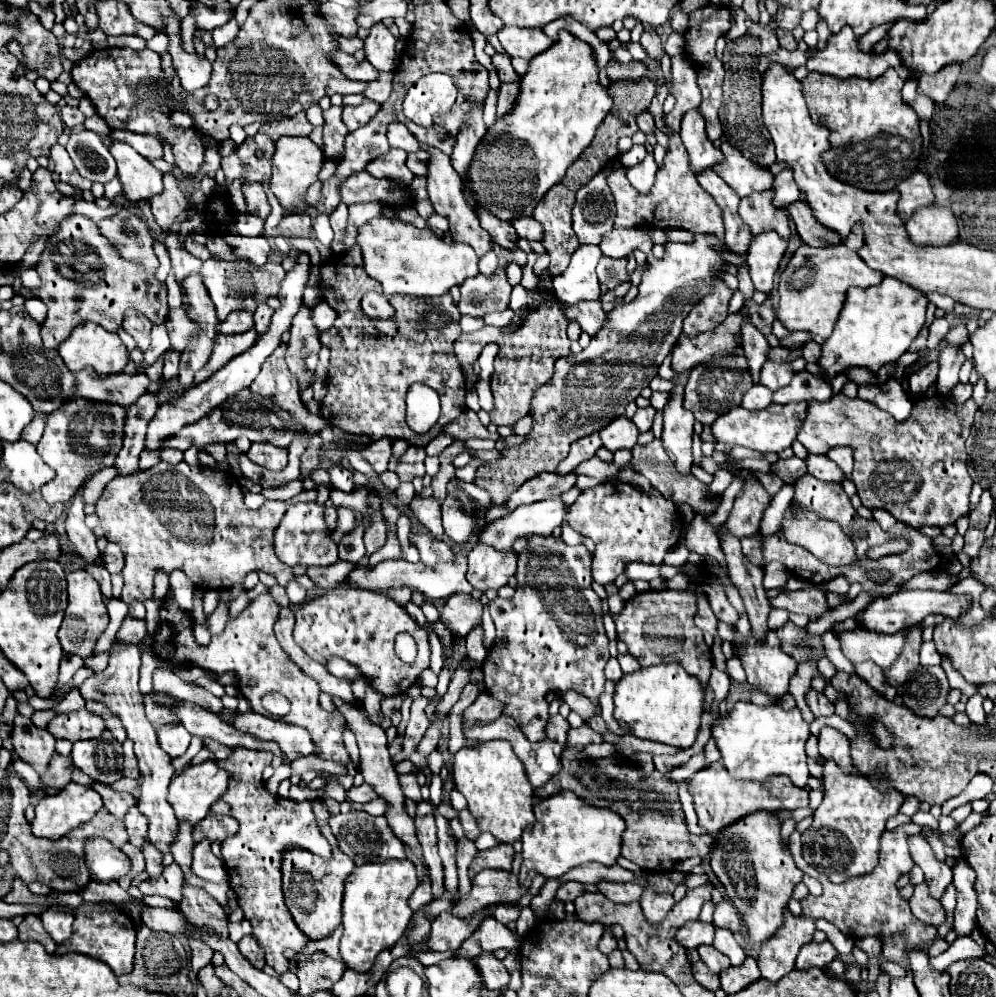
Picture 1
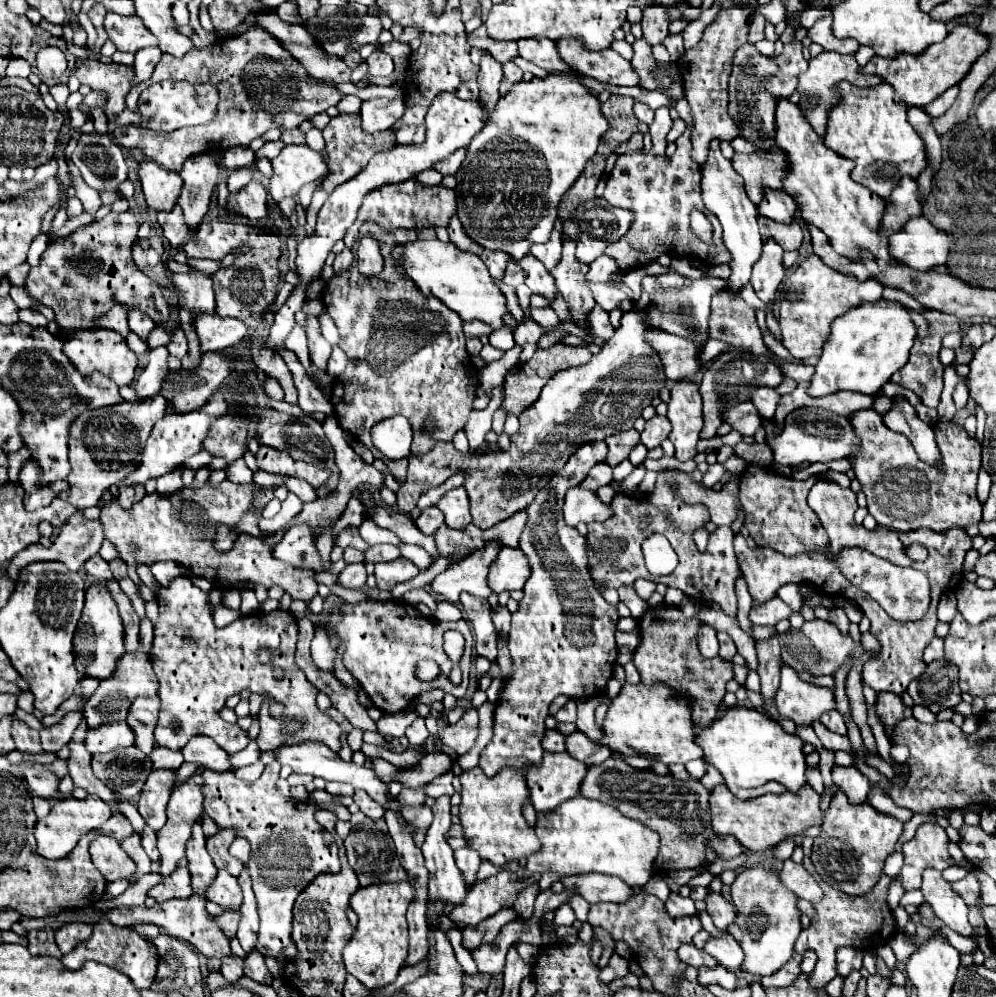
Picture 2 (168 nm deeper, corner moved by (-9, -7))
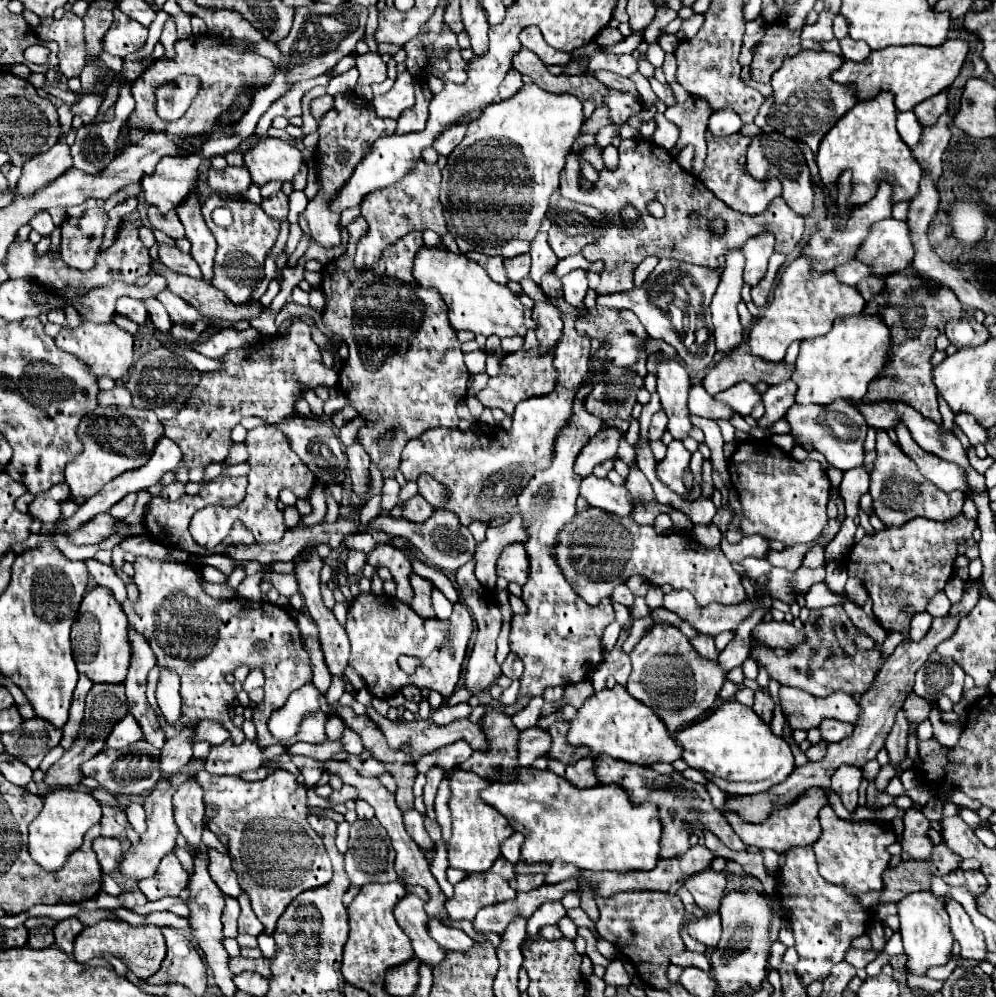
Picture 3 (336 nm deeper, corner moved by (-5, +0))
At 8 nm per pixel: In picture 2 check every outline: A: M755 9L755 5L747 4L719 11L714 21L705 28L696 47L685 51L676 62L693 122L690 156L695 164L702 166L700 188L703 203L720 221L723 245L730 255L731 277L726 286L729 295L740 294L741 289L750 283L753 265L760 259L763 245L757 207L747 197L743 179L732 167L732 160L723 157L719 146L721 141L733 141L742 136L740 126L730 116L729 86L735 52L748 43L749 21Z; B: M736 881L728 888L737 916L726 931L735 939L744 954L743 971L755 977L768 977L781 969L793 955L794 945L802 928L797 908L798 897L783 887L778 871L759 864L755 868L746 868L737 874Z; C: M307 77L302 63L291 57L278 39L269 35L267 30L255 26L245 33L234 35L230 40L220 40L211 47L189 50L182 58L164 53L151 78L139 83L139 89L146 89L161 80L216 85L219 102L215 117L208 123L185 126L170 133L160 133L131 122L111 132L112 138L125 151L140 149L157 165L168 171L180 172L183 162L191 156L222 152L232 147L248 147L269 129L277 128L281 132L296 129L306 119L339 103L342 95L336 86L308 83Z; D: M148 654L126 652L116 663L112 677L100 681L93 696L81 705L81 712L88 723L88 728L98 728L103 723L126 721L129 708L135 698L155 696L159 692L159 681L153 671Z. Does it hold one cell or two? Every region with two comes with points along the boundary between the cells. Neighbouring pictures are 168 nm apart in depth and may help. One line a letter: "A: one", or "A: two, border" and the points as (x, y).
A: two, border (721, 140), (715, 138), (709, 144), (703, 165)
B: one
C: one
D: one

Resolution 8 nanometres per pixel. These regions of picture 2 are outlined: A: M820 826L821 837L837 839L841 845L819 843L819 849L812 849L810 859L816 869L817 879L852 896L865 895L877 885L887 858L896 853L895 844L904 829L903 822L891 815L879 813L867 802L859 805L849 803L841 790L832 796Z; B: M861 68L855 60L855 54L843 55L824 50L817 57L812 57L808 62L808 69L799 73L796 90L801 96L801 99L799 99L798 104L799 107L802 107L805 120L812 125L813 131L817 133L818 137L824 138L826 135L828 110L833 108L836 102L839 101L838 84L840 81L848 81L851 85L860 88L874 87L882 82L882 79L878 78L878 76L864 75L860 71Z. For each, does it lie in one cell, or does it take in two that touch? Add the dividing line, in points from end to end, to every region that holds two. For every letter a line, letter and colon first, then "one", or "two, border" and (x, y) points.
A: one
B: one

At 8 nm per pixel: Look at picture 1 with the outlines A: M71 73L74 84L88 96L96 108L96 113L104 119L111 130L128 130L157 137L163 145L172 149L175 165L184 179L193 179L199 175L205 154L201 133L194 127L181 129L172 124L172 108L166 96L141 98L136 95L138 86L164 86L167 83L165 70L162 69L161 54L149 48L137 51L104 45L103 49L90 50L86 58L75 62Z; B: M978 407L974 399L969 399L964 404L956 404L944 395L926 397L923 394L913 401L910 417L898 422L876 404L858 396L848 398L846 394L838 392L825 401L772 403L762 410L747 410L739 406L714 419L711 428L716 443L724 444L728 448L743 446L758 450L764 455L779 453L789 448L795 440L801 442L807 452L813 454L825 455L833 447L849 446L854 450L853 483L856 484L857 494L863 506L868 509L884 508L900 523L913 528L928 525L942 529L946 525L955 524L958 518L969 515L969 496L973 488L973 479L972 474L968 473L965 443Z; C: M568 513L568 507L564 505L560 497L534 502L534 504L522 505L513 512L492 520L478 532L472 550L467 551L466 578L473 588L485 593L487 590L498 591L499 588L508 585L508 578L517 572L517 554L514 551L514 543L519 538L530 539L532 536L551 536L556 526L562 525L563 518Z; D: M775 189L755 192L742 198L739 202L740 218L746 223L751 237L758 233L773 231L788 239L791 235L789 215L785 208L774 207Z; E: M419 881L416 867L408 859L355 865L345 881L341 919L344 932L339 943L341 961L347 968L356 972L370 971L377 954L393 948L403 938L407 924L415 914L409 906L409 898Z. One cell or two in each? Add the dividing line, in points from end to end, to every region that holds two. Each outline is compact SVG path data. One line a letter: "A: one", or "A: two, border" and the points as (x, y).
A: one
B: two, border (806, 401), (806, 409), (797, 428), (797, 439)
C: two, border (475, 542), (489, 544), (502, 552), (514, 553)
D: one
E: one

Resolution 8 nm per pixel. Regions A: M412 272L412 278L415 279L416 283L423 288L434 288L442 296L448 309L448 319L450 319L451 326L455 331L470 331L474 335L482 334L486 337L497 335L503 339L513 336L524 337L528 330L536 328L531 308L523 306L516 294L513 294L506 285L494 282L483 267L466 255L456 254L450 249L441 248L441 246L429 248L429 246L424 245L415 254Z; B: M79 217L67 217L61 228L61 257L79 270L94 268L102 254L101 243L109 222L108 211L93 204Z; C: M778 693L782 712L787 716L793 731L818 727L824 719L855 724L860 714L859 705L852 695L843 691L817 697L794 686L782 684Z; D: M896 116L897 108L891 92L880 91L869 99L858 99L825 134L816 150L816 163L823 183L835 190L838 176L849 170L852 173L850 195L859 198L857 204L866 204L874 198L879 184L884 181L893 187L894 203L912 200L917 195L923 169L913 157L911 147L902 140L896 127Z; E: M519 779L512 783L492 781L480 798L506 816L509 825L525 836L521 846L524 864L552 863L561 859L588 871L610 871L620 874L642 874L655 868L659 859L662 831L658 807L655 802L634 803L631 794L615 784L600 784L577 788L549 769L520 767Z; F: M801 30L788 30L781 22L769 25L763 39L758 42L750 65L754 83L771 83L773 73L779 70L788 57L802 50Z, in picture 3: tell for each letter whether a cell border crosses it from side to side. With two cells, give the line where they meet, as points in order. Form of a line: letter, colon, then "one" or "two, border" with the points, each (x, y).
A: one
B: one
C: one
D: one
E: one
F: one

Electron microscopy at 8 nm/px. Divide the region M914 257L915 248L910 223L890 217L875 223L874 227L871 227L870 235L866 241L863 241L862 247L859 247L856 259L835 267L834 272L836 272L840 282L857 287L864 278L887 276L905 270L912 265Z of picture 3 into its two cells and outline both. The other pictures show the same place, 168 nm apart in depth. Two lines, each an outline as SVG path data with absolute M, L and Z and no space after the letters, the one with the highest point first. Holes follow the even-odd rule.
M887 218L875 223L856 260L872 268L876 277L891 275L910 267L915 257L913 233L905 220Z
M856 259L837 268L835 267L834 272L836 272L840 282L844 282L851 287L857 287L864 278L876 277L871 267Z

